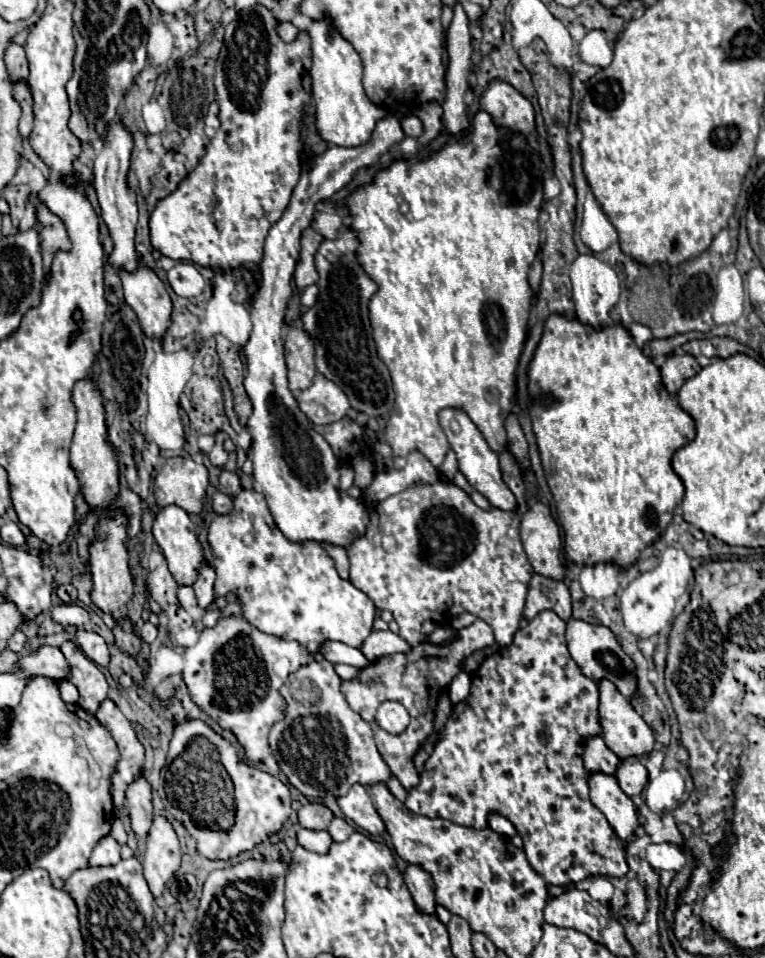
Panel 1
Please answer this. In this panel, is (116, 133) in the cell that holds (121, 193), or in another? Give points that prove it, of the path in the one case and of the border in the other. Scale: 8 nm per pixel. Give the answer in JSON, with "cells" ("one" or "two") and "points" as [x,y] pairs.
{"cells":"one","points":[[123,164]]}

